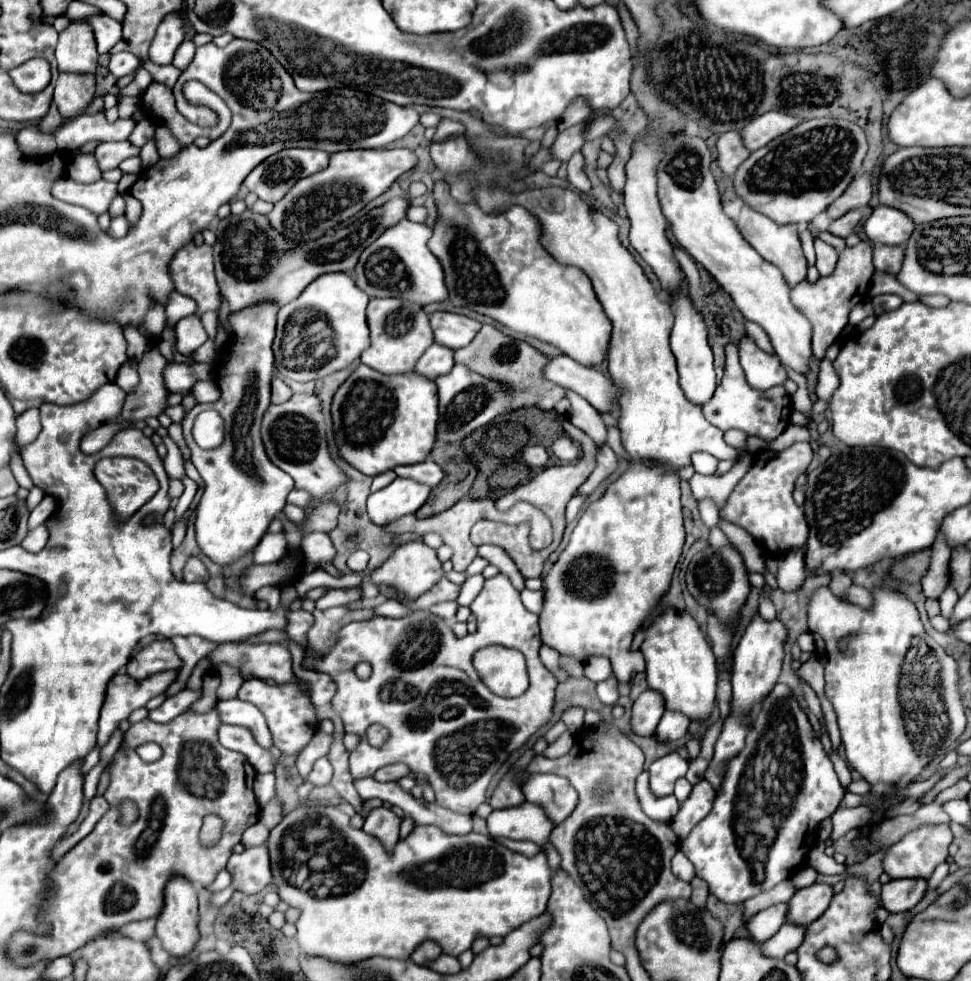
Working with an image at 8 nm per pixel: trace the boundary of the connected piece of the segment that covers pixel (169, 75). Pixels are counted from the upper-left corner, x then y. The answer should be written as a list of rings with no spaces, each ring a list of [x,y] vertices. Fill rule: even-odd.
[[[151,61],[145,63],[147,65],[147,71],[151,73],[151,77],[157,81],[157,83],[163,83],[167,85],[169,89],[173,89],[173,85],[177,83],[177,77],[181,75],[179,69],[173,69],[173,67],[161,67],[161,65],[155,65]]]

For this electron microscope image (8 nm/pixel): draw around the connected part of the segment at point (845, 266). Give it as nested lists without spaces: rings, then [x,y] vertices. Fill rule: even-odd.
[[[861,241],[859,245],[845,247],[839,253],[839,263],[831,275],[819,277],[815,283],[809,283],[807,279],[803,279],[791,289],[791,299],[803,311],[803,315],[809,317],[809,321],[813,325],[813,355],[817,359],[825,357],[827,347],[837,341],[839,333],[847,325],[849,311],[867,295],[869,279],[871,279],[873,271],[875,271],[875,267],[873,267],[871,243]]]

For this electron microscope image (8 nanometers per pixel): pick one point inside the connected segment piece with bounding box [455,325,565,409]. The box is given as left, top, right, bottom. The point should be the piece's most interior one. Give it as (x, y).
(492, 353)

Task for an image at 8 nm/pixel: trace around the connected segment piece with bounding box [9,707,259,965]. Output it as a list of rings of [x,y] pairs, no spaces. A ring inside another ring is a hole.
[[[213,707],[209,713],[189,711],[187,715],[181,715],[171,723],[158,724],[146,718],[143,723],[135,723],[129,727],[125,737],[127,749],[117,751],[111,767],[111,783],[103,795],[111,805],[109,811],[95,825],[93,833],[87,835],[79,845],[75,845],[63,857],[63,861],[55,865],[51,873],[51,879],[57,885],[57,893],[47,897],[45,911],[39,915],[39,919],[53,923],[53,933],[51,937],[15,933],[9,945],[9,957],[17,965],[33,965],[39,959],[55,959],[61,955],[69,955],[75,949],[83,947],[87,941],[105,935],[113,929],[119,929],[129,921],[157,917],[163,905],[163,885],[175,873],[181,873],[195,885],[207,887],[209,883],[213,883],[217,873],[225,869],[227,859],[231,857],[231,849],[241,841],[243,831],[257,821],[259,807],[255,805],[255,797],[251,793],[255,769],[251,769],[245,755],[223,749],[223,745],[217,741],[219,725],[219,713]],[[149,741],[161,745],[163,749],[161,759],[155,763],[145,763],[135,753],[139,745]],[[125,799],[135,801],[139,809],[139,819],[127,827],[117,823],[117,805]],[[207,813],[217,813],[223,819],[221,839],[211,847],[205,847],[199,841],[199,831],[203,825],[203,817]]]

